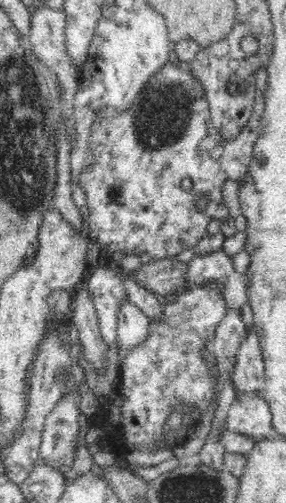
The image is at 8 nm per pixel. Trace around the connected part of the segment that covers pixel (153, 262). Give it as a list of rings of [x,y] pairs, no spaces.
[[[152,258],[135,273],[138,285],[146,288],[161,300],[187,291],[185,277],[188,264],[174,258]]]

